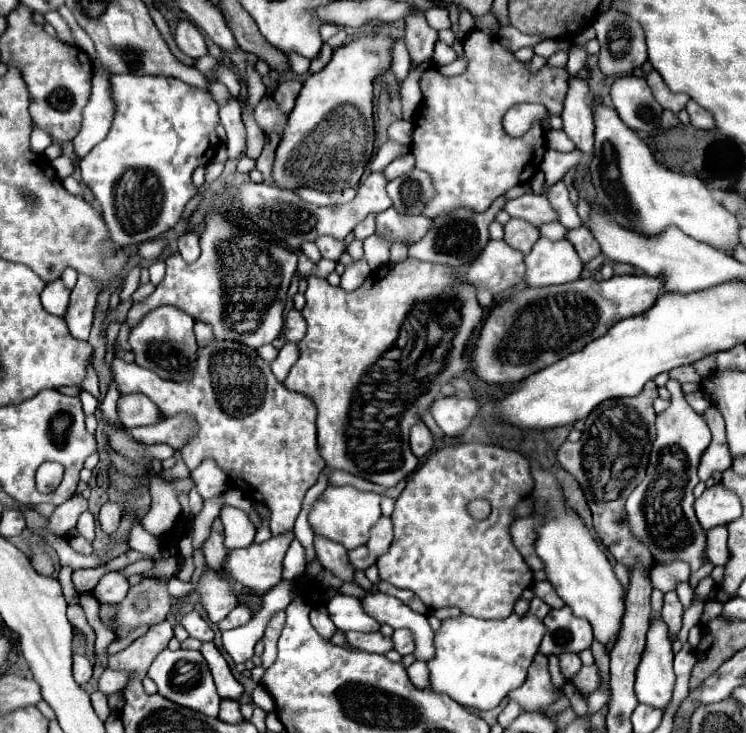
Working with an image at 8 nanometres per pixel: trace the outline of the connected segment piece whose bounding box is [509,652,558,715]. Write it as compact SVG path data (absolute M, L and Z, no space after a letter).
M539 652L529 666L527 680L523 682L521 688L511 690L509 698L517 700L523 706L523 710L529 710L529 712L537 710L537 712L550 715L550 712L545 709L555 702L557 691L558 689L549 678L547 658L541 656L541 652Z

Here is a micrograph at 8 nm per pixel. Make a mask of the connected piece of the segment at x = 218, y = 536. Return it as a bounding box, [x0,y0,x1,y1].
[203,518,227,572]

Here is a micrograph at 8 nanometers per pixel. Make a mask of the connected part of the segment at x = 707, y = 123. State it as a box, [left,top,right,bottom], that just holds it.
[687,100,715,130]

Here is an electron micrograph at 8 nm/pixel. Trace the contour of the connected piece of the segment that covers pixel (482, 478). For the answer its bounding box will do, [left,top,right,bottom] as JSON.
[377,442,535,620]

